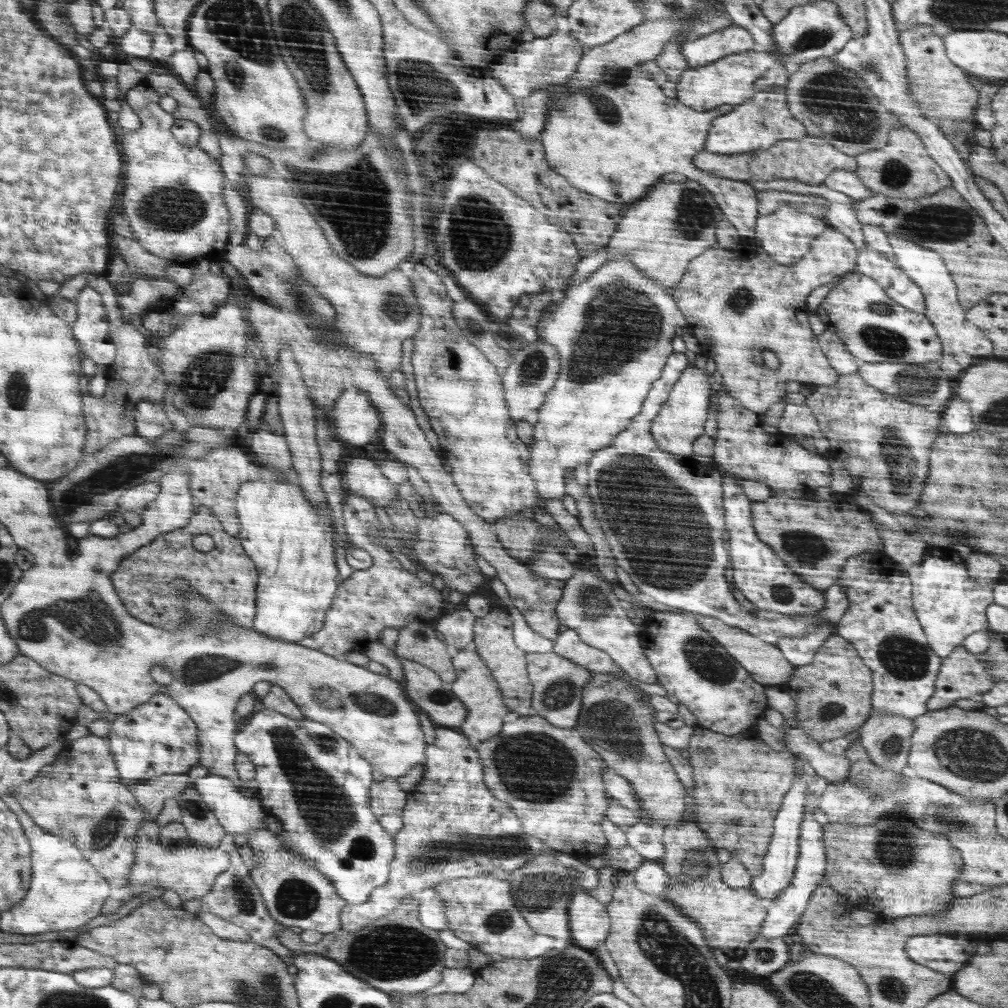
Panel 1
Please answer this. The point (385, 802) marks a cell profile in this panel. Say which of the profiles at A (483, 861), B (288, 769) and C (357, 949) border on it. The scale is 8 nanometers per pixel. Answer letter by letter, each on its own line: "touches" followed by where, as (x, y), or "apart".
A: touches (405, 803)
B: touches (369, 801)
C: apart

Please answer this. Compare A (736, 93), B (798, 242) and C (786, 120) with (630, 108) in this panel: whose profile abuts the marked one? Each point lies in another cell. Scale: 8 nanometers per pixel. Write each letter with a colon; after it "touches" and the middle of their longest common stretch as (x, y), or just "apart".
A: touches (701, 110)
B: touches (754, 226)
C: touches (712, 124)

